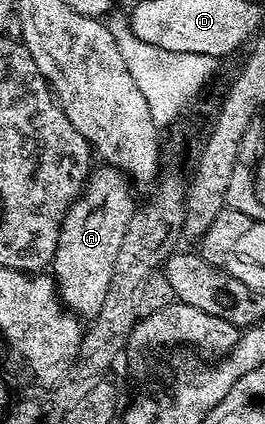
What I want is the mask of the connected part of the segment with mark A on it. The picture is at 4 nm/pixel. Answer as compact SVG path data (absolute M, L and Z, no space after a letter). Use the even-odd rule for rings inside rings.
M99 165L87 176L83 191L65 213L61 233L57 237L53 278L59 288L60 299L80 317L95 317L105 302L117 252L137 208L131 191L132 184L122 171Z

